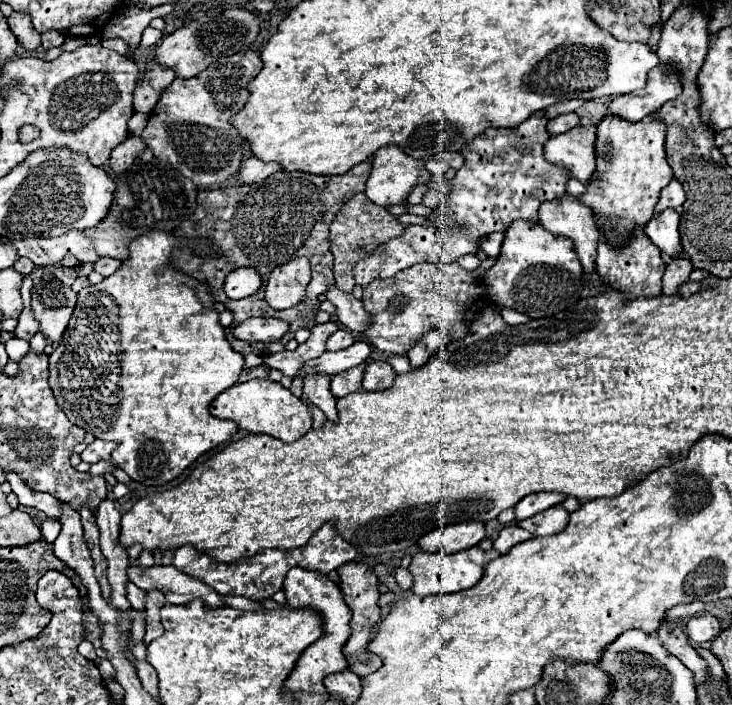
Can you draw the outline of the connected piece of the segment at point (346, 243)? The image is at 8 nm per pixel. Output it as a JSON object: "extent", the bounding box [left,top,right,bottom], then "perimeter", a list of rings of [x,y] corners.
{"extent":[330,193,404,291],"perimeter":[[[358,193],[350,201],[346,201],[342,211],[336,215],[334,223],[330,225],[330,251],[334,255],[336,287],[340,287],[342,291],[352,291],[354,287],[352,267],[362,257],[362,253],[374,251],[374,247],[378,247],[386,239],[400,235],[402,231],[404,231],[404,225],[400,225],[398,219],[392,213],[388,213],[384,207],[366,199],[364,193]]]}

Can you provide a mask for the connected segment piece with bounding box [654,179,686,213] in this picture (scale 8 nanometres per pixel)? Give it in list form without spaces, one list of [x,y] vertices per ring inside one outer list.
[[[672,179],[672,181],[660,191],[660,199],[658,199],[656,207],[654,207],[654,213],[660,213],[660,211],[666,209],[666,207],[678,207],[678,205],[684,203],[684,199],[686,199],[686,195],[684,195],[682,185],[680,185],[676,179]]]

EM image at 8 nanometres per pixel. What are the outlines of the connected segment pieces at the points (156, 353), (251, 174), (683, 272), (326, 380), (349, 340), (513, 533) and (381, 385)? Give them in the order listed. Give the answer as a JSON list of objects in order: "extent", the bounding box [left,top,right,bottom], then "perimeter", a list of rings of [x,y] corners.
[{"extent":[50,231,244,485],"perimeter":[[[148,231],[144,235],[140,235],[138,239],[132,239],[128,245],[128,259],[122,261],[120,269],[106,277],[104,281],[100,281],[98,285],[88,285],[86,289],[82,289],[78,293],[78,303],[74,309],[74,315],[68,323],[66,335],[62,337],[62,343],[58,345],[58,349],[50,355],[50,387],[54,391],[56,403],[58,407],[66,413],[66,417],[82,427],[86,433],[92,433],[96,439],[106,439],[106,441],[116,441],[118,447],[116,451],[112,451],[112,461],[114,465],[118,465],[120,469],[124,469],[134,481],[146,483],[146,485],[162,485],[166,481],[172,481],[174,477],[178,477],[190,463],[194,463],[204,451],[214,449],[216,445],[228,441],[236,431],[236,423],[234,421],[224,421],[224,419],[216,419],[210,415],[208,405],[210,401],[222,393],[224,389],[232,387],[238,381],[240,371],[244,369],[244,357],[234,351],[230,347],[230,343],[226,341],[226,327],[220,323],[220,313],[214,309],[214,297],[212,291],[208,287],[208,283],[202,283],[198,279],[194,279],[192,275],[186,275],[184,271],[176,269],[170,261],[172,253],[180,247],[190,247],[196,251],[196,255],[220,255],[218,247],[214,243],[210,243],[210,239],[188,239],[188,237],[178,237],[174,235],[174,231]]]},{"extent":[238,157,282,183],"perimeter":[[[248,157],[238,173],[240,183],[260,183],[264,181],[268,175],[280,171],[282,165],[280,163],[264,163],[258,157]]]},{"extent":[662,257,692,295],"perimeter":[[[676,257],[672,263],[668,263],[666,273],[662,277],[662,293],[674,295],[678,291],[678,285],[688,281],[688,275],[692,273],[692,263],[688,257]]]},{"extent":[304,373,338,421],"perimeter":[[[322,373],[306,375],[304,397],[316,407],[320,407],[330,421],[336,421],[338,419],[336,417],[336,397],[330,391],[330,379],[332,375],[322,375]]]},{"extent":[326,329,354,351],"perimeter":[[[338,329],[338,331],[328,339],[326,349],[328,349],[328,351],[340,351],[340,349],[350,347],[352,343],[354,343],[352,333],[350,333],[350,331],[346,331],[346,329]]]},{"extent":[494,525,532,553],"perimeter":[[[508,525],[508,527],[504,527],[504,529],[500,531],[498,539],[494,541],[494,549],[498,549],[500,553],[506,553],[510,547],[514,547],[514,545],[518,545],[518,543],[530,539],[530,537],[532,537],[532,535],[530,535],[528,531],[524,531],[522,527],[518,527],[518,525]]]},{"extent":[362,361,396,391],"perimeter":[[[368,361],[366,371],[364,371],[362,389],[366,389],[366,391],[388,389],[392,385],[394,377],[396,377],[396,373],[386,361]]]}]

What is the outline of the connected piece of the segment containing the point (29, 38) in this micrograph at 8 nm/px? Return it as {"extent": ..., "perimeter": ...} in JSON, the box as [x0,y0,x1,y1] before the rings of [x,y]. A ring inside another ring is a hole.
{"extent":[8,13,40,51],"perimeter":[[[12,13],[8,17],[8,25],[12,29],[12,33],[16,35],[18,43],[28,49],[28,51],[34,51],[38,45],[40,45],[40,35],[38,31],[34,29],[32,21],[30,21],[30,15],[26,13]]]}

